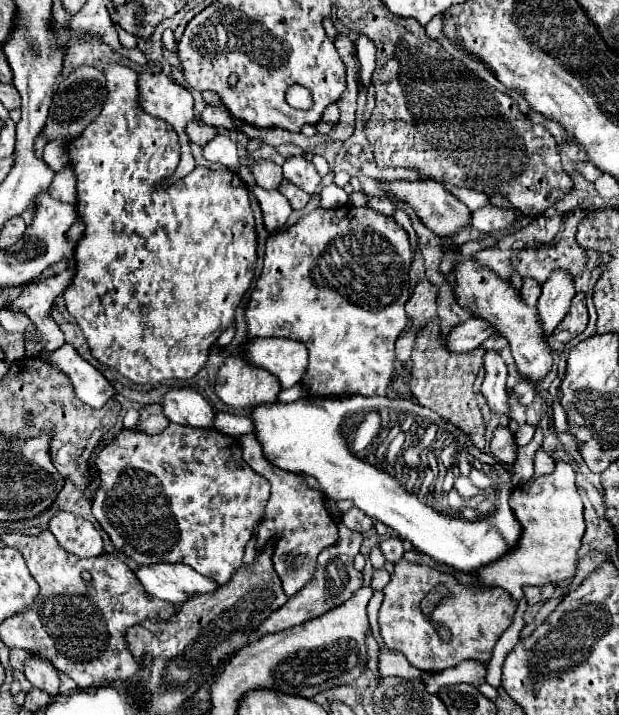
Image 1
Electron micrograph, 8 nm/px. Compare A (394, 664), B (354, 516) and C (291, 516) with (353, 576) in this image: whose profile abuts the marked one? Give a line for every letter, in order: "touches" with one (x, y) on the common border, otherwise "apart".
A: apart
B: touches (351, 529)
C: touches (316, 562)

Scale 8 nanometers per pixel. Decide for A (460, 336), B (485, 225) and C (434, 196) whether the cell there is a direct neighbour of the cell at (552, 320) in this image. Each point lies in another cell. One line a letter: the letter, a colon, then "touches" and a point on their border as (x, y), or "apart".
A: apart
B: apart
C: apart

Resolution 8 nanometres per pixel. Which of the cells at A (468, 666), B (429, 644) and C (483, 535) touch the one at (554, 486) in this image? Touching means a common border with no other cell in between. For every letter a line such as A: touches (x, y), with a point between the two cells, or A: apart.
A: touches (486, 672)
B: touches (513, 614)
C: touches (520, 539)

